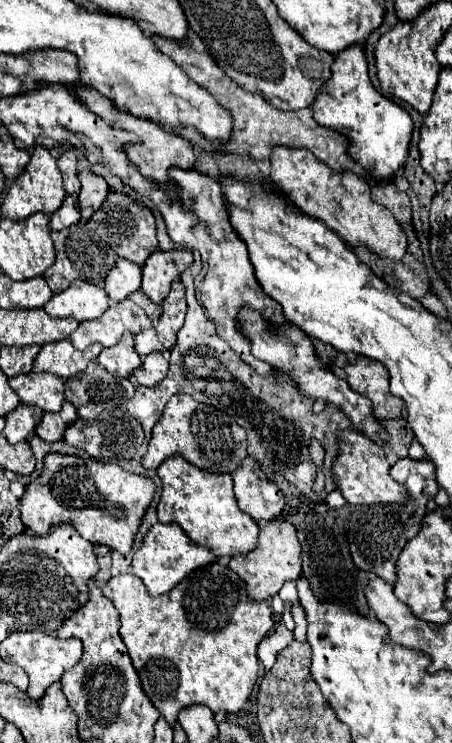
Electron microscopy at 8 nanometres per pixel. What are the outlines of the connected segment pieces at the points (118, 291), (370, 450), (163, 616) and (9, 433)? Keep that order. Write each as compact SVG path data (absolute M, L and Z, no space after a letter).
M117 260L105 280L105 290L111 302L121 302L131 292L141 288L141 266L129 260Z
M343 430L339 432L339 456L333 466L335 482L349 504L405 504L407 488L395 482L389 474L389 462L385 458L383 446L361 436L359 432Z
M213 562L199 568L181 580L169 594L161 596L151 596L141 578L119 574L103 586L103 596L107 596L119 612L119 634L129 650L145 694L149 694L155 708L171 726L179 710L191 704L209 706L213 712L239 712L243 708L257 682L257 646L273 628L273 610L267 600L251 600L247 584L229 566Z
M19 404L15 410L5 416L3 436L9 444L17 444L21 440L29 440L35 432L35 426L41 422L43 410L37 406Z

